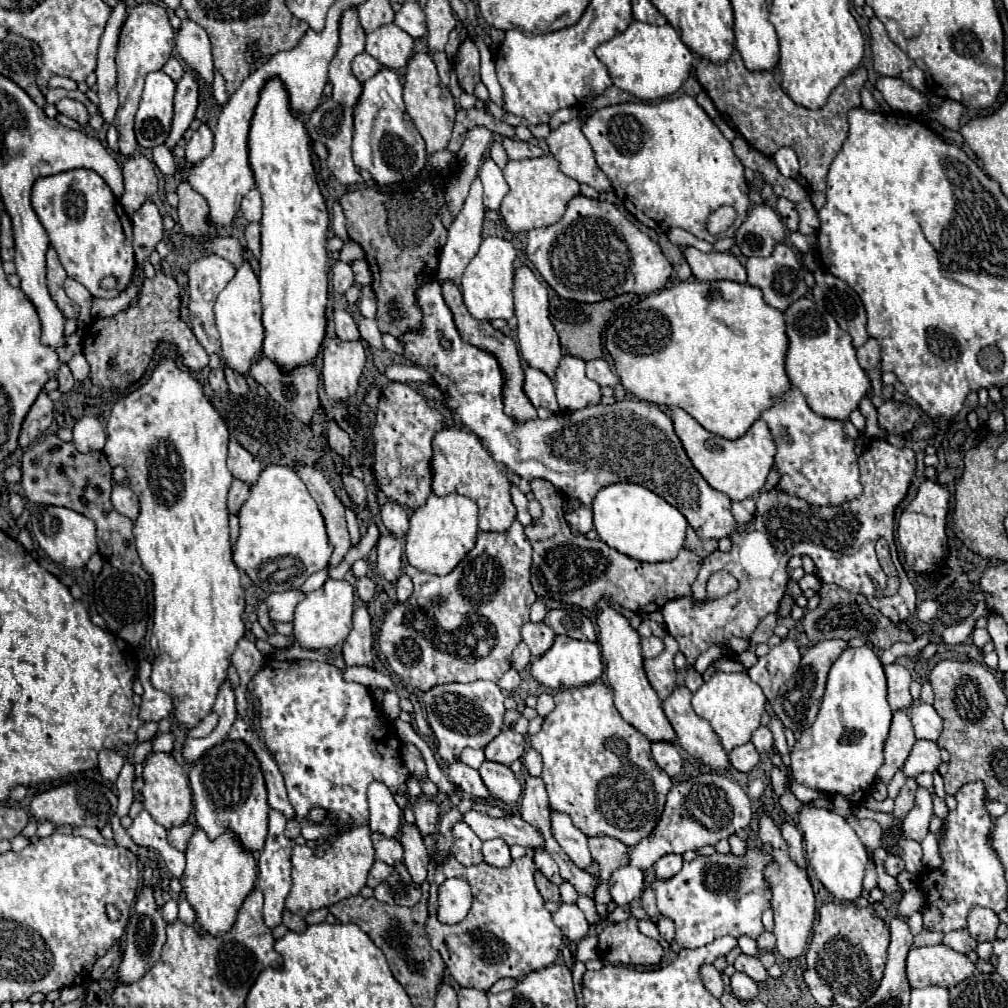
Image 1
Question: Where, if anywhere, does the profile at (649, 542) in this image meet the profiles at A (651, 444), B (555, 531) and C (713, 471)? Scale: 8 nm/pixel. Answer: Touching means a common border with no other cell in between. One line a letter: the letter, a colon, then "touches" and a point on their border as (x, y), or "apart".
A: touches (645, 488)
B: touches (636, 558)
C: apart

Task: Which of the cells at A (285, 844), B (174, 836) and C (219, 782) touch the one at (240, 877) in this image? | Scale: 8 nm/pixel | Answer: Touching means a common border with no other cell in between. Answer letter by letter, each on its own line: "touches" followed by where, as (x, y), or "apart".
A: touches (256, 874)
B: touches (189, 838)
C: touches (224, 832)

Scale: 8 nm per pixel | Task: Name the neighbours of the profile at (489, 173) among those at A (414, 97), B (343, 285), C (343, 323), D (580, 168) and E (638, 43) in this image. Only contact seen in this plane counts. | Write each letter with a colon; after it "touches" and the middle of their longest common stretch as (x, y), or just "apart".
A: apart
B: apart
C: apart
D: apart
E: apart

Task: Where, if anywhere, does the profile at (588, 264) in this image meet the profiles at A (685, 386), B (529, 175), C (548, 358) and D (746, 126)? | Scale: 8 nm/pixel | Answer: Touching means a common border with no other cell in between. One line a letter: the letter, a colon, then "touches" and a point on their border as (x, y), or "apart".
A: touches (658, 290)
B: touches (559, 219)
C: touches (547, 286)
D: apart

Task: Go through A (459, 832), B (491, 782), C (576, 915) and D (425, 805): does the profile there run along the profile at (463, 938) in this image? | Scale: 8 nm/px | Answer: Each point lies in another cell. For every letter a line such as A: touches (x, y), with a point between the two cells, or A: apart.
A: touches (461, 862)
B: apart
C: touches (557, 926)
D: touches (430, 832)

